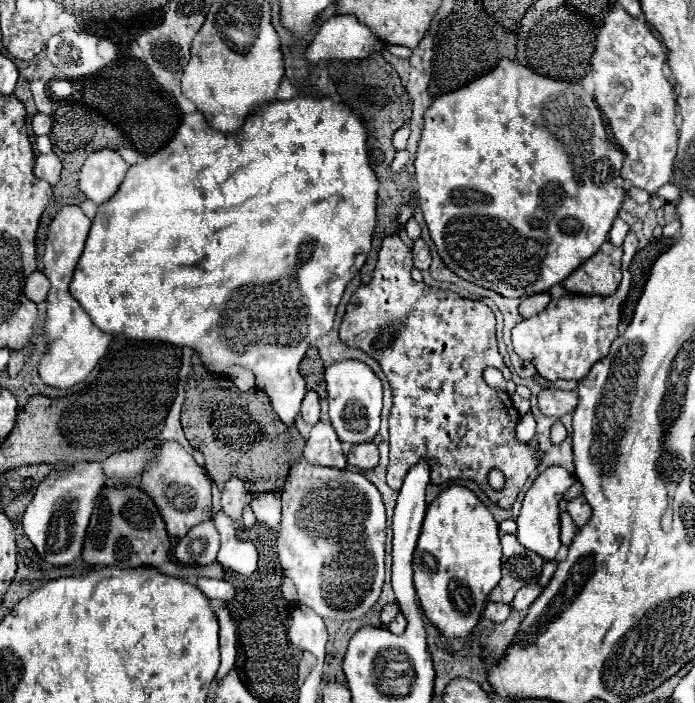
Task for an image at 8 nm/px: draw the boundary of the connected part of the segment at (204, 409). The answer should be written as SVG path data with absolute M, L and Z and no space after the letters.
M193 354L191 362L193 370L187 378L181 424L189 444L203 452L211 480L219 486L219 490L223 490L225 482L231 478L243 480L247 490L253 494L275 492L261 488L283 490L289 468L303 456L305 440L299 436L297 428L287 428L279 422L275 412L263 412L263 392L259 388L239 392L229 378L209 372L197 354Z

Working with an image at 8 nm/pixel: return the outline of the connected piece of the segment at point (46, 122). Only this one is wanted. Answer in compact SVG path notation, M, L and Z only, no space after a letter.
M35 114L33 120L31 120L31 128L33 128L35 136L49 134L49 130L51 130L51 118L47 114Z

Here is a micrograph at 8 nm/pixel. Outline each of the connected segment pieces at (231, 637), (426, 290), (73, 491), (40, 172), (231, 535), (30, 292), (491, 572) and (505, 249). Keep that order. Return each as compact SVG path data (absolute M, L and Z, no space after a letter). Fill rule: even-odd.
M226 605L216 607L215 614L219 624L219 642L221 642L221 666L217 678L223 678L235 664L235 626Z
M399 234L387 236L371 282L355 290L339 330L343 344L361 348L379 362L393 390L387 484L399 490L409 468L419 460L427 460L431 483L475 480L491 502L499 508L511 508L543 454L527 442L517 440L515 426L519 412L513 408L507 392L491 388L483 378L483 370L489 366L511 378L497 350L495 314L481 300L467 300L455 292L415 282L411 268L411 250L401 242ZM389 322L401 324L399 334L387 346L375 348L373 342L381 326ZM493 468L499 468L505 476L503 490L495 490L487 482Z
M99 462L71 466L67 470L67 476L61 476L59 472L51 472L37 486L37 492L31 504L27 506L21 522L23 522L25 536L31 540L37 554L45 562L53 566L63 566L79 558L81 548L83 548L85 528L89 524L95 498L101 494L103 486L105 486L105 476L103 476Z
M39 154L35 162L35 176L41 180L47 180L49 184L57 184L61 174L61 160L51 154Z
M225 512L215 514L213 522L217 532L221 534L221 548L217 554L217 562L227 570L251 576L257 570L257 560L259 560L255 544L237 540L233 520Z
M39 270L33 272L33 274L27 278L27 282L25 282L25 296L27 296L31 302L39 304L39 302L45 302L47 292L49 292L49 280L47 280L47 276L45 276L43 272L39 272Z
M451 486L429 504L413 556L413 580L423 614L441 636L465 638L471 634L489 592L501 580L497 522L471 490Z
M503 58L495 70L481 76L479 80L473 80L453 92L447 92L447 94L441 94L439 98L435 98L431 108L425 112L425 126L421 132L417 160L415 160L417 198L419 198L419 206L423 210L425 222L429 226L431 238L437 246L439 256L447 264L447 268L451 268L463 280L473 282L481 288L495 290L497 294L501 294L505 298L523 298L523 296L547 292L551 286L563 282L587 258L591 258L597 252L597 248L607 240L613 220L617 218L617 212L619 212L619 208L623 204L623 196L625 196L625 180L621 178L621 164L623 164L623 152L619 152L619 148L615 148L615 142L607 136L607 128L605 128L602 113L593 94L583 90L581 84L577 84L577 82L553 80L553 78L535 74L533 70L525 68L523 64Z

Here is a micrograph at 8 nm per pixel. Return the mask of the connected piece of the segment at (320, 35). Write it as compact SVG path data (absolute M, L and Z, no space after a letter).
M333 16L307 44L305 58L311 64L321 60L365 60L369 54L385 52L385 42L379 40L355 16Z

